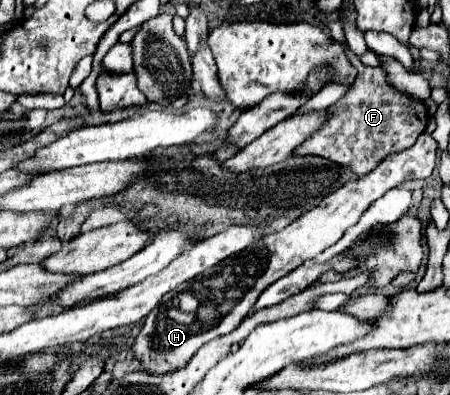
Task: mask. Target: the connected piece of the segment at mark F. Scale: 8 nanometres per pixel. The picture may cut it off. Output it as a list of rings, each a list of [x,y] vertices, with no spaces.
[[[344,44],[346,56],[356,66],[358,76],[350,92],[332,106],[332,118],[328,126],[314,134],[296,150],[296,154],[316,154],[324,156],[340,166],[350,168],[358,176],[368,174],[384,154],[392,154],[392,150],[404,150],[416,142],[416,138],[426,130],[430,114],[424,100],[410,98],[408,94],[398,92],[386,78],[384,68],[364,66],[360,58]]]

